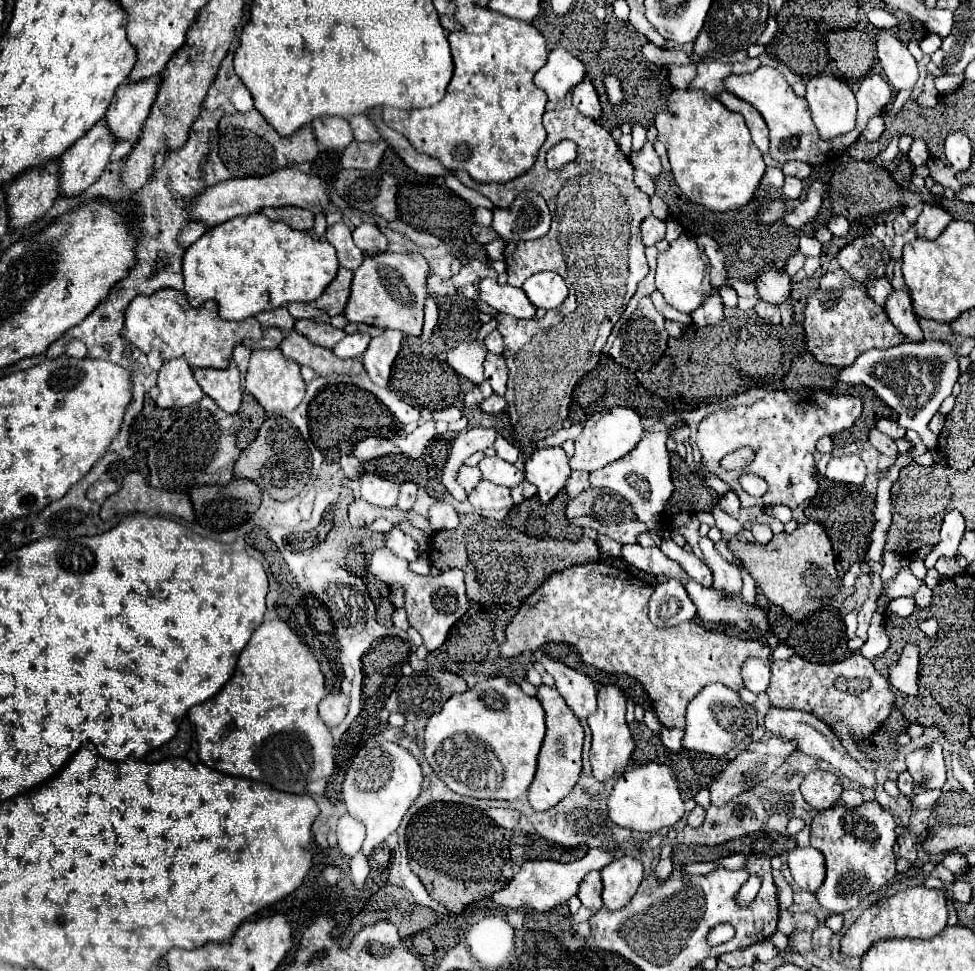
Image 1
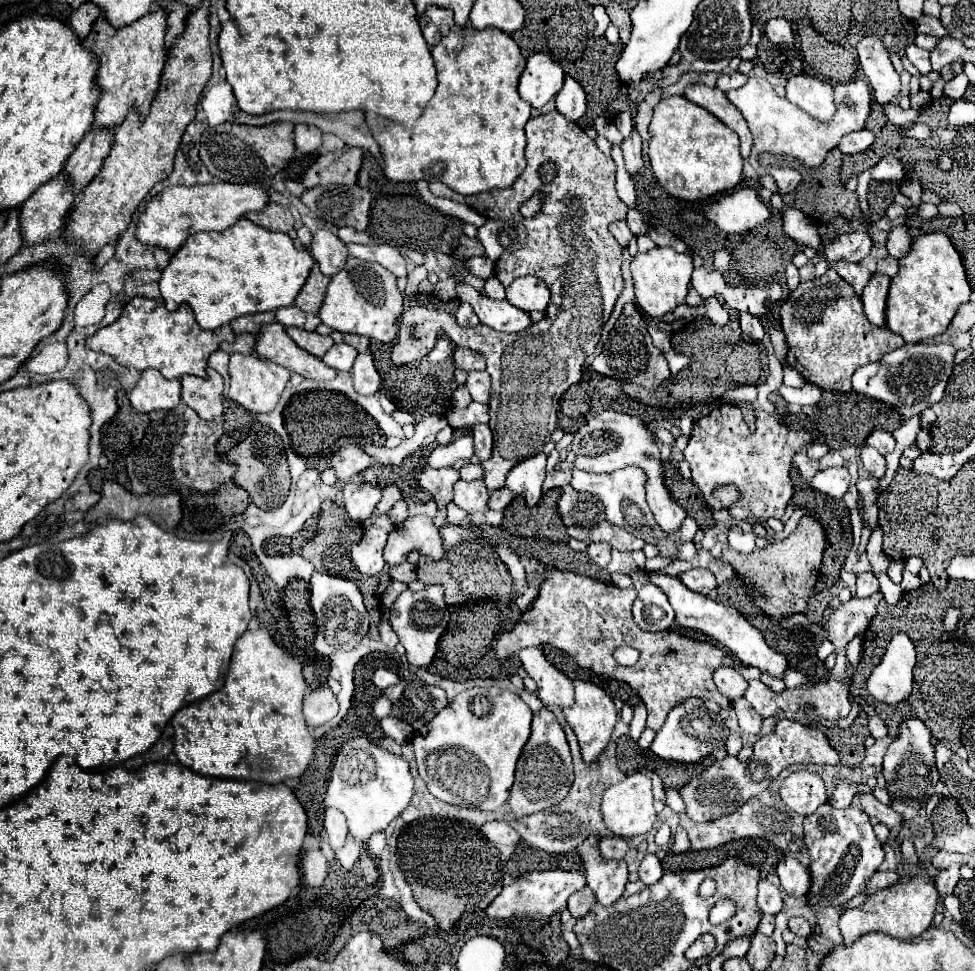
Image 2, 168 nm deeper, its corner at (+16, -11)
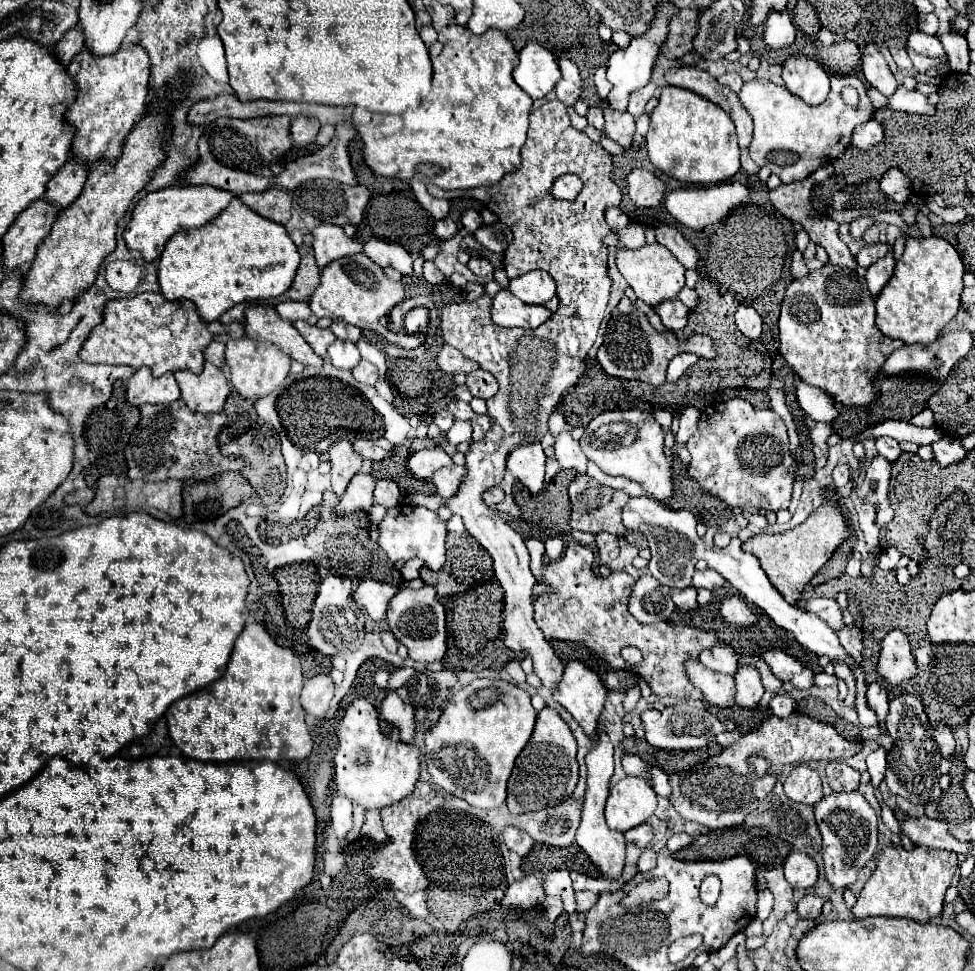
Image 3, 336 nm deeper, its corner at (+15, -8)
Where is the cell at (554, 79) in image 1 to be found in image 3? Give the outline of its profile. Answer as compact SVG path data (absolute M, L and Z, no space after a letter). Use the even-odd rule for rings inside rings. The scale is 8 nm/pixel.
M529 43L519 51L519 65L513 71L513 77L531 99L541 99L557 85L561 69L551 51L539 43Z

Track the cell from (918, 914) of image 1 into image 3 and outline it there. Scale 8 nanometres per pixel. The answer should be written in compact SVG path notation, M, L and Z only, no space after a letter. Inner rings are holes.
M893 847L881 849L877 855L877 869L865 883L853 911L855 919L865 917L907 917L917 923L927 923L941 915L945 891L957 869L957 855L951 851L935 851L929 847L915 847L911 851Z

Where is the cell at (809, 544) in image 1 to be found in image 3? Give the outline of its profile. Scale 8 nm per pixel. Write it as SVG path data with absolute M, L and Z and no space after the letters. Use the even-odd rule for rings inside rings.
M825 503L819 509L815 509L799 527L795 527L787 533L781 533L781 535L769 535L769 533L753 535L749 541L745 541L741 545L741 549L749 551L751 555L755 555L759 559L769 581L779 589L779 593L785 597L785 601L797 603L803 587L817 575L817 571L833 555L837 545L841 541L845 541L847 537L849 537L849 529L845 525L843 515L839 513L837 507Z

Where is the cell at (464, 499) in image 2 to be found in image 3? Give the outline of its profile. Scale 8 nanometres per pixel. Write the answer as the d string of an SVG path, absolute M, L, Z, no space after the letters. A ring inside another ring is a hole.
M451 465L451 467L443 467L439 469L435 475L433 475L433 483L437 487L437 493L445 499L451 499L457 495L461 483L463 483L463 477L467 475L467 469L465 467L459 467L459 465Z

